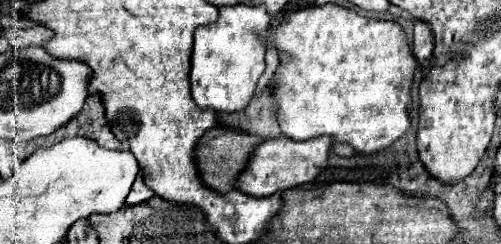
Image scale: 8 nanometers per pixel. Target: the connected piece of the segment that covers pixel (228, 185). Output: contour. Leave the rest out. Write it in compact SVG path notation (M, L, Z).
M212 127L210 131L206 131L194 151L194 163L198 167L198 175L202 179L202 183L218 193L228 193L234 189L234 181L238 177L238 173L242 171L242 167L246 165L248 153L260 143L264 141L264 137L254 137L248 133L240 133L236 129L228 129L228 127Z

